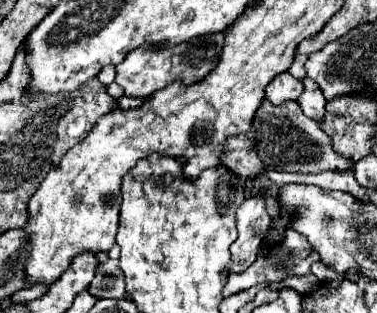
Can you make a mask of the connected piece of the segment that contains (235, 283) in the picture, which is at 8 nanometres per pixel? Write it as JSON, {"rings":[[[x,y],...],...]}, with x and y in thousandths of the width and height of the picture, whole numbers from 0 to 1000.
{"rings":[[[764,732],[759,738],[759,764],[727,789],[711,789],[711,796],[695,796],[684,808],[684,827],[668,853],[658,853],[647,872],[631,872],[631,879],[610,879],[610,891],[599,898],[599,917],[594,917],[594,949],[610,949],[631,930],[647,930],[658,917],[674,917],[684,904],[721,904],[721,898],[753,898],[775,879],[812,879],[822,872],[822,847],[849,834],[849,815],[844,802],[833,802],[833,789],[822,789],[817,764],[806,751],[796,751],[790,738],[780,732]]]}

